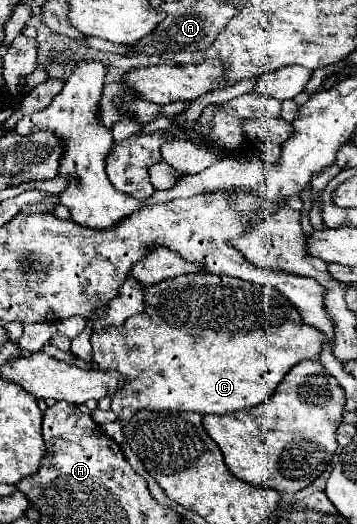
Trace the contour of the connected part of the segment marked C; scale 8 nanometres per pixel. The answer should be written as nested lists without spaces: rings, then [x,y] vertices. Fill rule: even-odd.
[[[194,273],[194,275],[180,275],[174,279],[164,279],[156,285],[144,287],[144,311],[138,315],[132,315],[122,327],[104,327],[102,331],[94,331],[94,335],[90,337],[92,343],[92,363],[96,369],[100,371],[118,371],[120,375],[126,375],[126,387],[122,387],[122,391],[118,391],[118,395],[112,397],[112,411],[120,417],[120,421],[128,423],[132,415],[136,415],[138,411],[196,411],[196,413],[234,413],[238,409],[246,409],[246,407],[254,407],[258,403],[262,403],[270,393],[274,393],[274,389],[278,387],[278,383],[282,381],[282,377],[302,359],[318,359],[322,343],[324,343],[324,335],[314,331],[312,327],[306,327],[298,315],[298,311],[288,303],[288,299],[284,299],[274,287],[264,287],[264,285],[256,285],[250,281],[242,281],[242,279],[234,279],[234,277],[226,277],[226,275],[208,275],[208,273]]]

